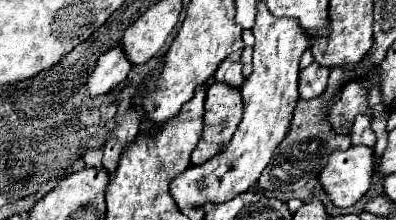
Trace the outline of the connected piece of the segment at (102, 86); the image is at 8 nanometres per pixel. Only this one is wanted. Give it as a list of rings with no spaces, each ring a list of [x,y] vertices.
[[[115,47],[109,53],[103,53],[87,81],[87,95],[99,97],[117,89],[119,85],[125,83],[129,71],[131,65],[127,57],[123,57],[123,51],[119,47]]]

